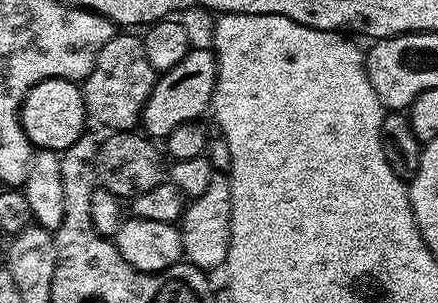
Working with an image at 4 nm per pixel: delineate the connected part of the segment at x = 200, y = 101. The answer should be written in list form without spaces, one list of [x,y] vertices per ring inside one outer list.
[[[192,47],[191,51],[185,54],[185,58],[177,62],[177,66],[173,66],[156,79],[143,107],[142,131],[151,138],[166,138],[170,132],[177,130],[177,126],[181,126],[181,122],[199,120],[202,112],[212,107],[215,83],[218,81],[219,67],[214,51],[210,47]]]

